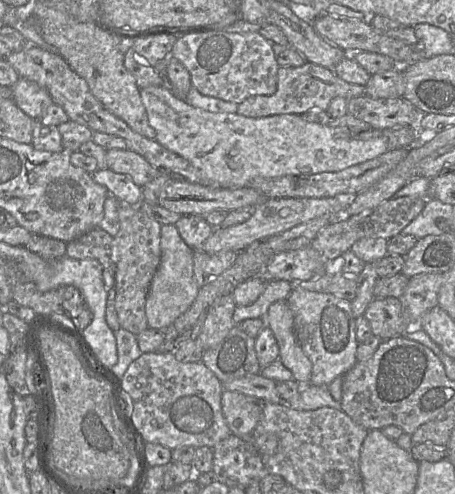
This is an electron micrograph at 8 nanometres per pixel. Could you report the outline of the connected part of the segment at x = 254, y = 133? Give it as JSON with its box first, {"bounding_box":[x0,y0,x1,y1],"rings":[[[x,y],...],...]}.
{"bounding_box":[140,86,389,188],"rings":[[[148,86],[140,89],[148,122],[156,131],[156,141],[168,150],[188,160],[202,175],[214,183],[212,187],[243,188],[257,178],[276,178],[287,175],[313,175],[337,172],[366,162],[389,150],[383,130],[370,129],[353,133],[343,127],[329,127],[305,121],[299,114],[279,114],[250,118],[238,113],[212,113],[187,104],[172,96],[169,87]]]}

